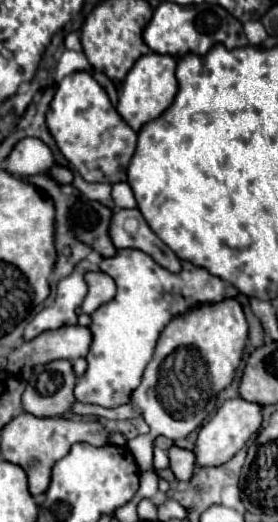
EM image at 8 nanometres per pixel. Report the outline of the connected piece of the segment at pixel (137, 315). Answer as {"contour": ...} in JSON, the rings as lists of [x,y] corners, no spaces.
{"contour":[[[117,249],[113,257],[107,257],[107,271],[117,285],[117,295],[91,313],[89,329],[93,343],[87,353],[89,367],[75,387],[77,401],[105,409],[131,403],[131,395],[141,385],[143,371],[153,357],[159,333],[173,317],[185,313],[187,309],[195,309],[195,305],[199,307],[205,303],[219,303],[223,299],[237,299],[241,305],[249,303],[249,299],[233,285],[213,277],[205,267],[191,269],[193,263],[181,263],[183,269],[179,275],[175,275],[159,267],[147,253],[139,249]]]}

